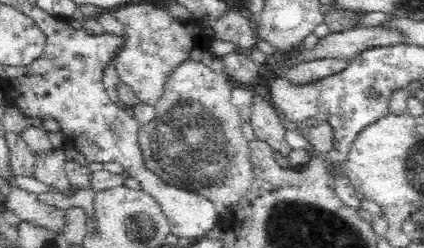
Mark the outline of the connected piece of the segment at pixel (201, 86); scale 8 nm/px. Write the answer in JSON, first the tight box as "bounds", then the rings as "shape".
{"bounds":[138,59,253,208],"shape":[[[186,59],[182,61],[174,70],[166,77],[164,90],[162,96],[158,99],[155,104],[156,116],[145,125],[140,127],[138,132],[138,144],[142,149],[142,154],[145,156],[146,167],[152,171],[155,175],[158,175],[162,181],[174,185],[187,191],[193,192],[194,194],[206,197],[217,205],[224,205],[229,208],[235,206],[244,198],[247,190],[251,187],[253,181],[253,167],[251,162],[248,160],[248,141],[242,135],[240,129],[243,118],[240,117],[239,110],[233,105],[231,101],[231,88],[230,78],[226,74],[218,74],[214,72],[209,66],[206,66],[202,61],[194,61],[194,59]]]}

